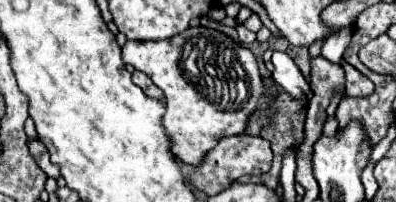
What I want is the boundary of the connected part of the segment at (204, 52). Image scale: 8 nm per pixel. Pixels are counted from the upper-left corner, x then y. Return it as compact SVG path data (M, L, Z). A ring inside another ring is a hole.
M189 26L173 40L129 40L123 46L123 62L145 72L153 84L163 90L167 104L163 128L171 138L171 150L185 164L193 166L201 162L205 152L211 150L219 138L245 132L249 116L257 108L263 94L263 80L259 76L253 52L231 40L227 34L205 26ZM187 40L191 44L191 78L179 64Z

